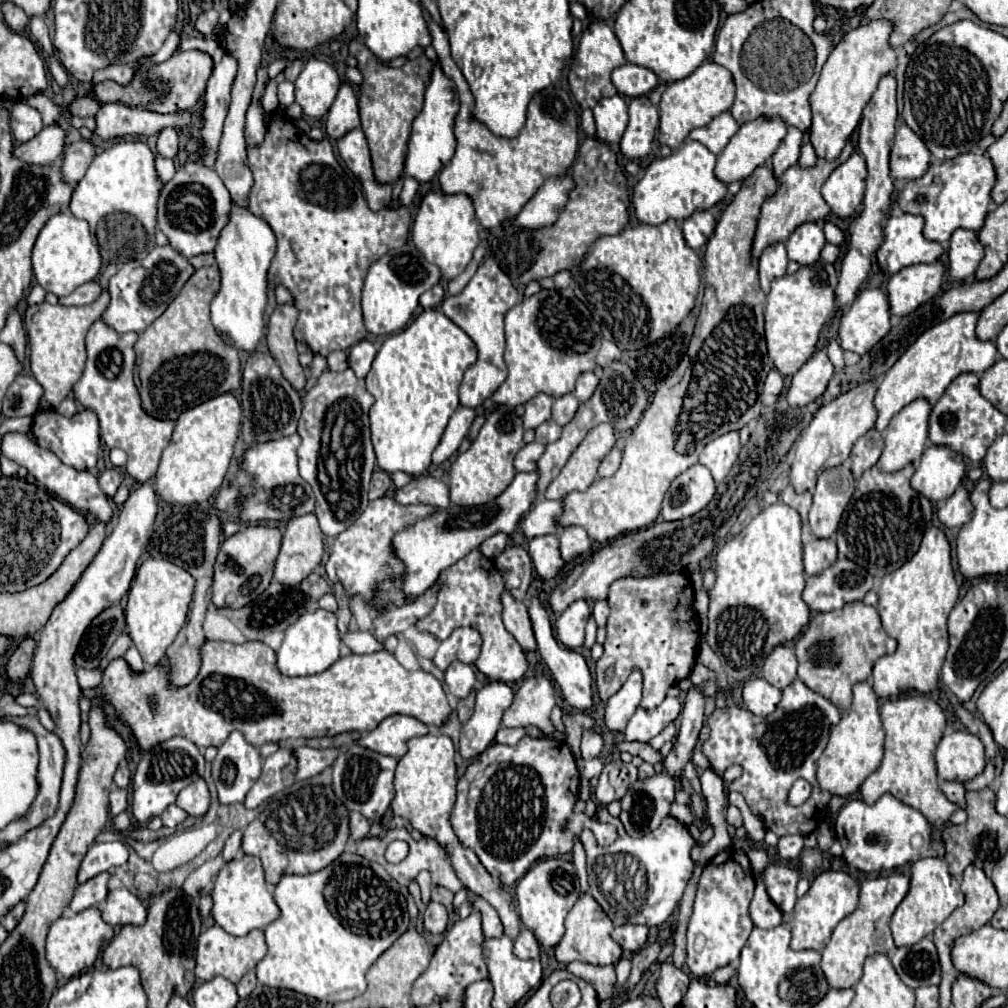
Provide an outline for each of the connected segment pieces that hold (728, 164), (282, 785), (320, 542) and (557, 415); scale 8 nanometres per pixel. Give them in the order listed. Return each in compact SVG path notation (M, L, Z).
M760 117L754 119L750 123L744 123L740 127L740 131L730 139L730 143L722 149L722 153L718 155L718 163L716 163L716 177L724 183L732 183L732 181L740 181L746 179L748 175L752 175L752 171L760 165L764 165L778 149L780 141L786 135L788 125L784 123L784 119L780 117Z
M280 745L280 751L264 759L262 775L254 783L254 787L248 791L244 799L244 807L256 809L262 801L292 787L294 777L296 777L296 755L292 755L290 747Z
M302 515L288 521L274 579L288 587L302 583L324 557L324 539L316 515Z
M572 393L562 395L562 397L554 399L552 419L554 419L560 427L564 427L564 425L566 425L566 423L570 423L570 421L572 421L572 417L576 415L578 405L580 405L580 403L578 403L578 399L576 399Z

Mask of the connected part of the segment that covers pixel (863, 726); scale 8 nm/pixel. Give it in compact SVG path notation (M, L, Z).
M868 681L856 683L850 711L832 729L830 741L818 759L818 783L832 795L850 797L864 783L864 779L878 769L884 755L884 729L878 715L878 697Z

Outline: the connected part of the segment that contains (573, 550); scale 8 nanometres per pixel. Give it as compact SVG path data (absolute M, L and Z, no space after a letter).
M576 525L564 527L560 531L558 539L560 539L560 555L564 561L572 561L574 557L590 551L590 547L592 547L588 533Z

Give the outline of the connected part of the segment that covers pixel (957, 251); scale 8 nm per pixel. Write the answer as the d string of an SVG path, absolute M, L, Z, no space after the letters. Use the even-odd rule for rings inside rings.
M958 229L950 237L948 249L948 271L954 281L972 279L980 261L984 257L984 247L978 241L978 235L968 229Z

